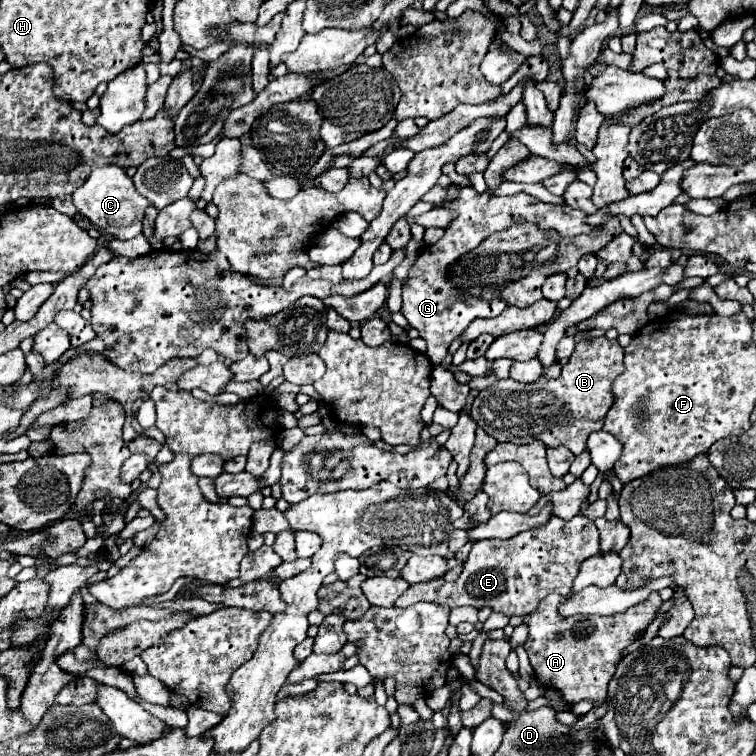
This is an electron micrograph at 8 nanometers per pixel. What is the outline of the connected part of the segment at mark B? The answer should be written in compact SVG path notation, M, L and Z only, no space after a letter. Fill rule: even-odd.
M603 336L593 342L581 342L557 380L539 378L535 384L519 384L511 378L497 380L475 396L469 414L497 442L521 444L537 438L547 448L565 446L579 454L585 450L589 434L603 428L605 414L613 404L611 384L621 372L623 348L617 340Z

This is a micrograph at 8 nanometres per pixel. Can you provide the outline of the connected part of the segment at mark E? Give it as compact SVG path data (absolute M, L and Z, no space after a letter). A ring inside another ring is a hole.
M581 514L569 522L553 516L547 520L547 524L521 532L515 538L475 542L467 562L463 564L463 572L455 582L445 582L443 578L439 578L413 584L403 592L395 606L409 608L417 602L437 602L447 604L449 608L491 608L493 612L503 612L509 618L527 616L539 606L539 602L547 594L571 594L573 580L581 568L581 562L597 552L599 532L593 520Z

